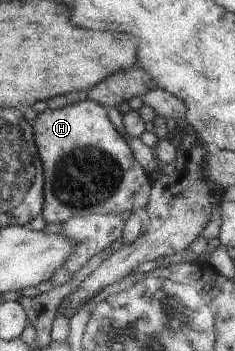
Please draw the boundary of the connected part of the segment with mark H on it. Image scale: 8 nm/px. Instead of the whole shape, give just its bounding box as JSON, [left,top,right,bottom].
[32,98,152,224]

